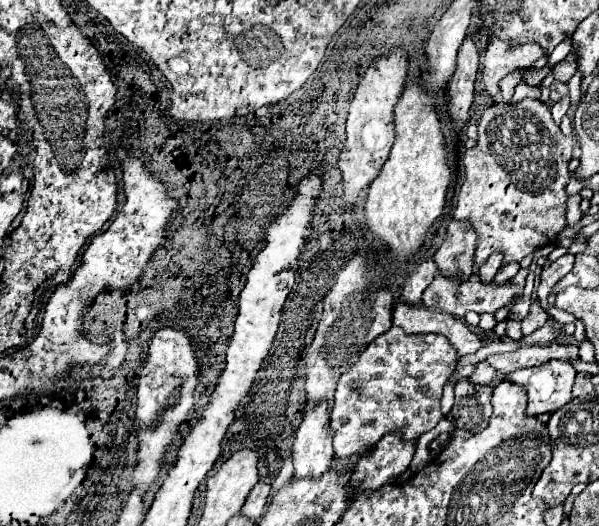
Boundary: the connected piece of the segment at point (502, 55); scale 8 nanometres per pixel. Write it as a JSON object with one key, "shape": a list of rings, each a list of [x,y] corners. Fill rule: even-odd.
{"shape":[[[493,38],[483,56],[483,84],[487,92],[497,94],[501,78],[517,68],[529,68],[531,62],[539,60],[543,54],[543,48],[535,42],[513,46],[505,40]]]}

